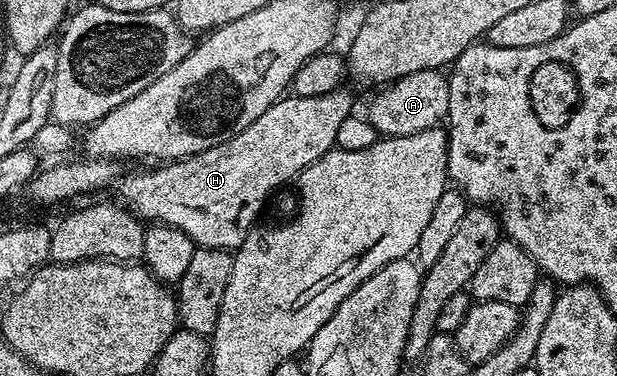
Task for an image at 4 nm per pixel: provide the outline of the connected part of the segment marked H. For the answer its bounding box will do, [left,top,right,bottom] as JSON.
[121,88,350,250]

